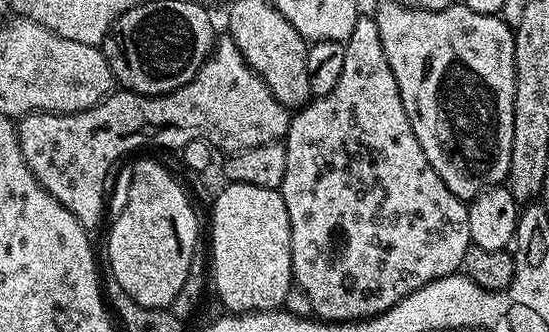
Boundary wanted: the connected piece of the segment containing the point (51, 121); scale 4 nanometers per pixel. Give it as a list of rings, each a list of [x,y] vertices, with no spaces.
[[[230,36],[216,41],[214,51],[207,63],[200,68],[193,82],[185,84],[168,94],[137,94],[134,90],[116,89],[93,108],[76,114],[24,114],[17,122],[19,151],[33,176],[57,200],[71,212],[84,230],[94,232],[103,222],[103,185],[111,165],[122,154],[139,150],[142,146],[168,146],[178,151],[185,143],[200,138],[213,148],[219,146],[223,152],[234,152],[245,148],[257,148],[257,144],[269,144],[286,139],[292,115],[288,107],[281,105],[269,92],[269,88],[249,68],[247,61],[239,55],[239,49]]]

